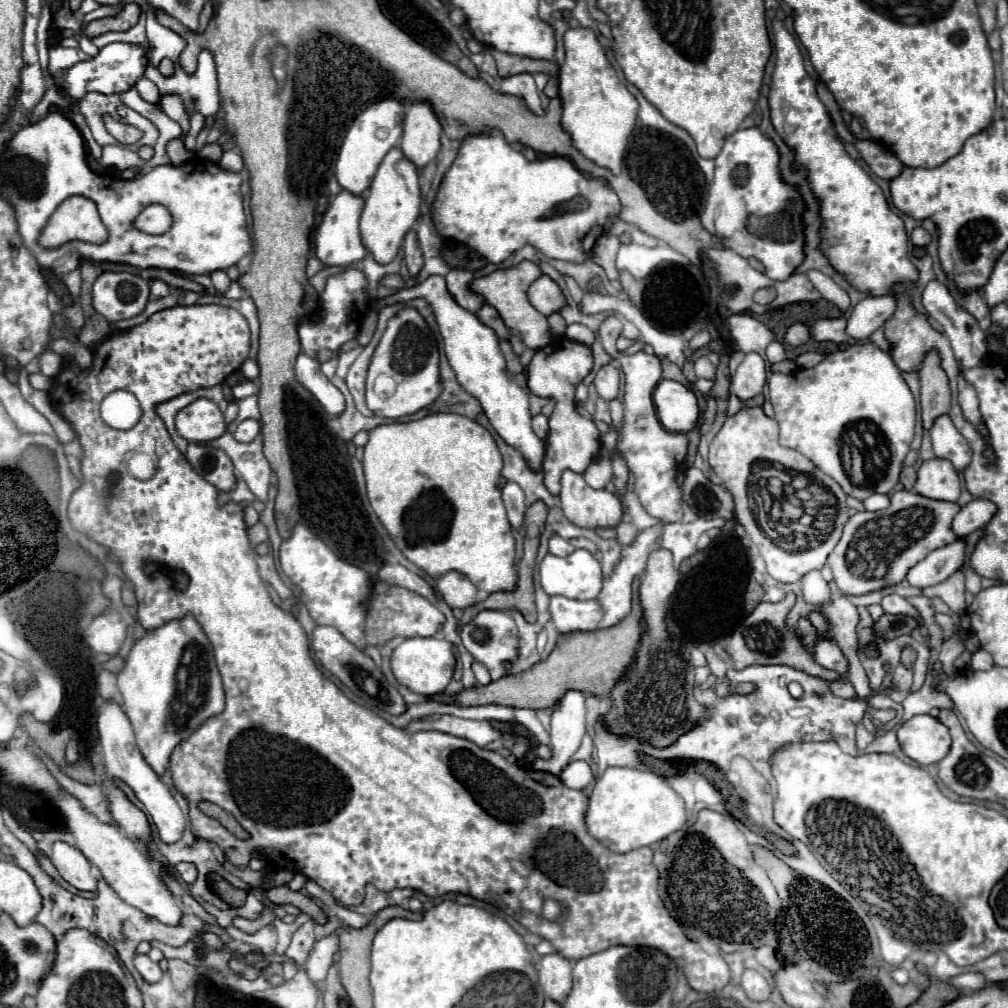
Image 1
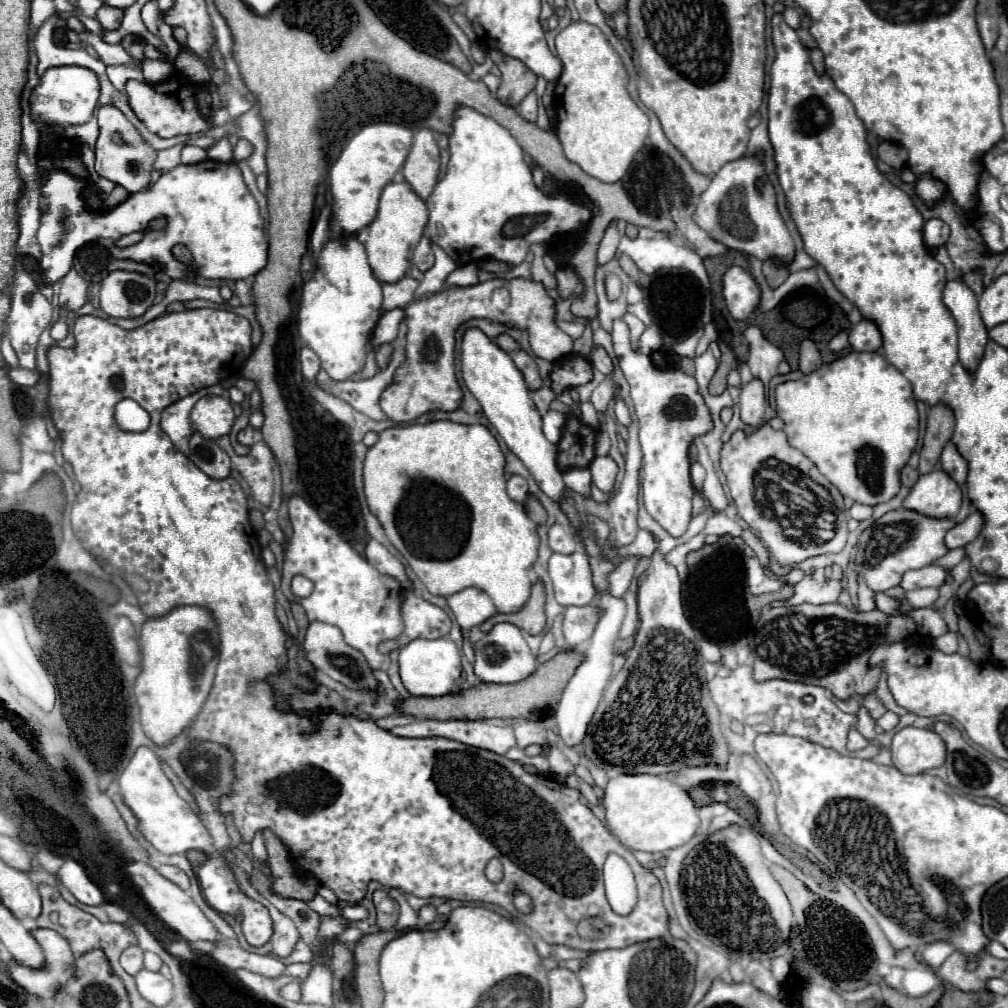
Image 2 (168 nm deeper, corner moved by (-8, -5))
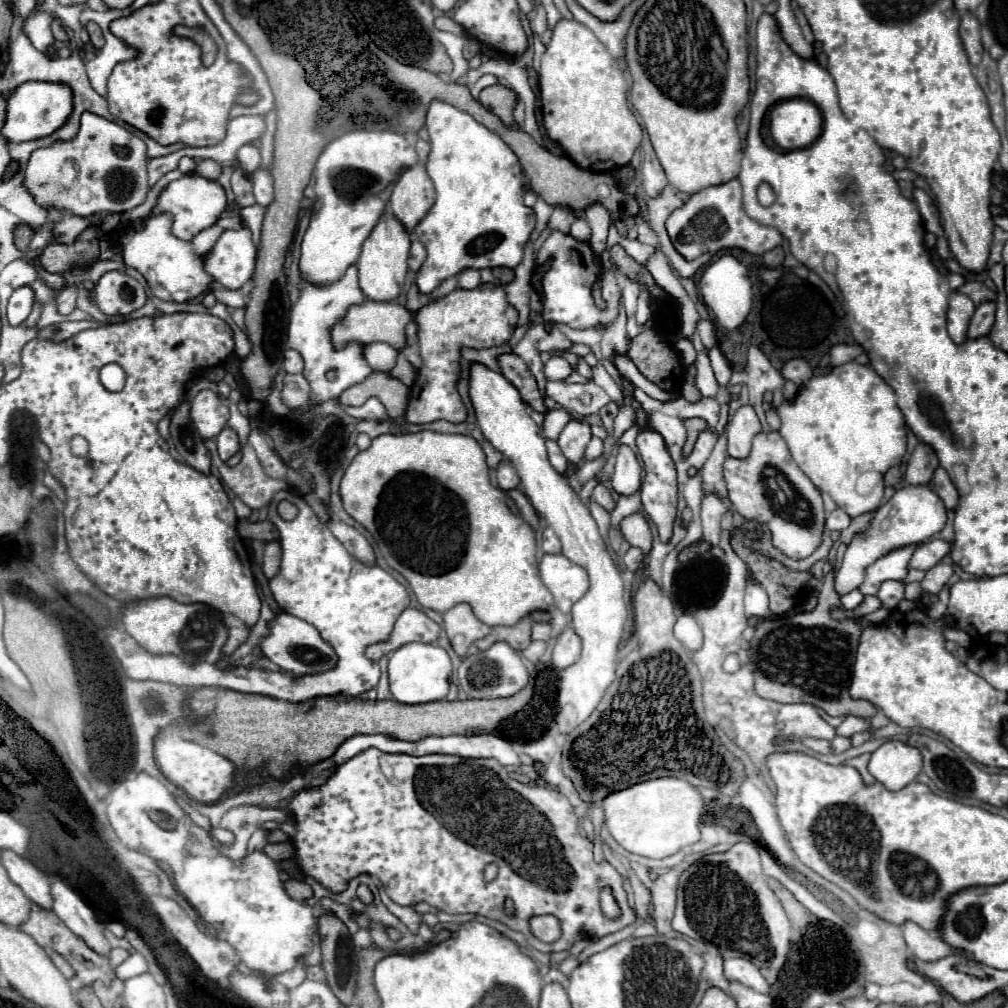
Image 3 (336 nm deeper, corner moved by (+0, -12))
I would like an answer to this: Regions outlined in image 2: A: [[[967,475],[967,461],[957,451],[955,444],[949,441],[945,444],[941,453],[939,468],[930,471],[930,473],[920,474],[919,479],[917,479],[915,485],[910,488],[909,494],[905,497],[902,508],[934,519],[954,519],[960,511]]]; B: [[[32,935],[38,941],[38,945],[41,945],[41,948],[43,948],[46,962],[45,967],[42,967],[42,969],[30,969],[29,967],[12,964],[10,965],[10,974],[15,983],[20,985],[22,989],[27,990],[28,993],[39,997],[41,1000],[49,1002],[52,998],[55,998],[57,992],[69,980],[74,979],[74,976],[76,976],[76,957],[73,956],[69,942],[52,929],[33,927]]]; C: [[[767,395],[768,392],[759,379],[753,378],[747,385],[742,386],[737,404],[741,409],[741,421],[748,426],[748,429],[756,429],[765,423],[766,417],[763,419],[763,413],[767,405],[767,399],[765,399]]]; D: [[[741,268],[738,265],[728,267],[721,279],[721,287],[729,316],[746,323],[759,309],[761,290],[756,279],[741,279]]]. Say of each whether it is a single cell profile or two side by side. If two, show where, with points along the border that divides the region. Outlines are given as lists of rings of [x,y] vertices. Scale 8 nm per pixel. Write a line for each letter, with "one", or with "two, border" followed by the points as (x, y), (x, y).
A: two, border (938, 468), (944, 470), (963, 487)
B: one
C: one
D: one

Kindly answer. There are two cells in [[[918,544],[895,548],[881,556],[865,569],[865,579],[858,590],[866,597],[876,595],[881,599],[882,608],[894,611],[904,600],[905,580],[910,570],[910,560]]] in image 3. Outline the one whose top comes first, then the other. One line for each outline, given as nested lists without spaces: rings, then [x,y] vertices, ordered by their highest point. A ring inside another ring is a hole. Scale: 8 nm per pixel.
[[[918,544],[895,548],[881,556],[865,569],[865,579],[858,590],[866,597],[877,595],[881,584],[888,580],[905,580],[910,570],[910,560]]]
[[[888,580],[884,584],[881,584],[879,593],[876,596],[881,599],[881,603],[883,604],[882,608],[894,611],[899,602],[904,600],[905,586],[905,582],[897,580]]]

